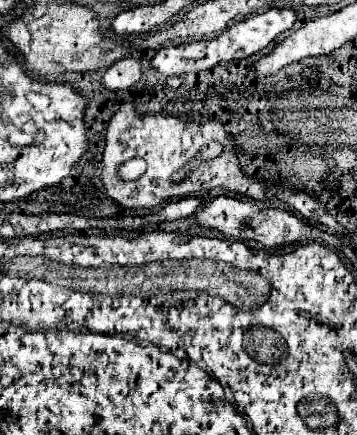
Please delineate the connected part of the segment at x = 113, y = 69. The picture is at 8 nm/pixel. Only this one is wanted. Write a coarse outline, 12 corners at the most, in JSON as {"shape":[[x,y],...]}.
{"shape":[[124,58],[104,74],[104,86],[130,90],[142,78],[138,58]]}

